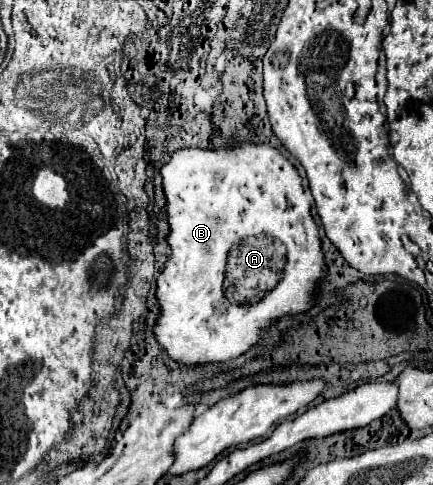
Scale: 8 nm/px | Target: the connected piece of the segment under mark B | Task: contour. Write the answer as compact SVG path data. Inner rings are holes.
M237 143L235 147L199 149L183 147L171 153L169 161L161 165L161 189L167 199L165 213L169 233L165 237L171 253L165 261L161 275L157 277L155 299L159 315L153 325L153 335L159 347L179 365L199 367L217 365L231 361L251 347L259 345L265 333L283 317L308 316L311 307L318 304L317 285L325 279L325 261L319 237L319 227L311 215L313 197L308 185L301 183L295 165L281 155L275 147L265 143ZM269 233L287 247L287 265L281 283L269 291L255 307L253 305L231 305L221 289L227 265L227 253L233 241L239 243L245 237Z

